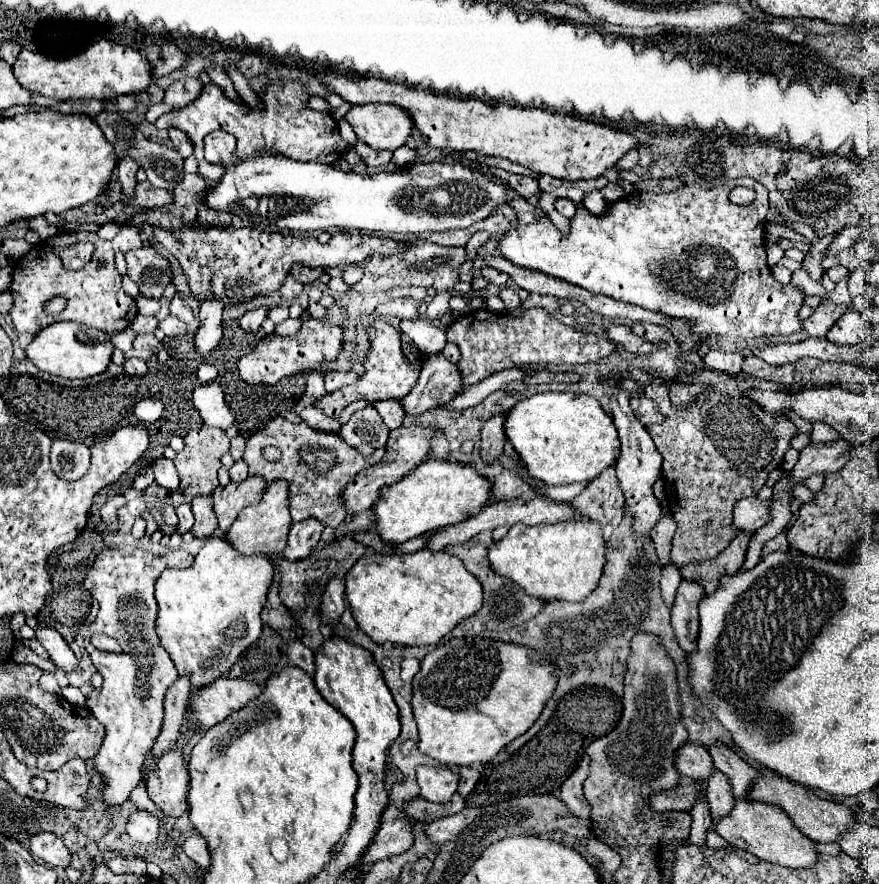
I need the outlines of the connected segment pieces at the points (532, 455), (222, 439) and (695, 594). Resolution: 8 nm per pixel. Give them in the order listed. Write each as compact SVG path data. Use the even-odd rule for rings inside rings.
M543 392L525 398L507 412L503 428L527 472L545 484L591 482L619 456L619 436L611 416L587 394Z
M201 426L195 430L189 430L185 440L185 448L183 452L179 452L173 460L177 474L179 474L179 494L169 494L173 506L177 508L179 504L191 504L195 496L209 496L219 480L217 480L217 470L221 468L221 456L229 450L229 438L221 428L209 428L209 426Z
M683 580L677 590L675 604L671 608L671 624L675 628L677 642L687 656L695 652L695 644L699 636L697 606L699 606L699 600L703 600L703 596L705 596L705 590L699 584Z

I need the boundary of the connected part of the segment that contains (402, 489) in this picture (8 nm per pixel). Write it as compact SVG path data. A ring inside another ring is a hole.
M429 458L399 482L381 488L379 500L373 506L375 530L385 544L403 544L429 530L451 526L467 520L467 516L475 516L475 512L481 512L489 494L489 480L479 476L471 466Z

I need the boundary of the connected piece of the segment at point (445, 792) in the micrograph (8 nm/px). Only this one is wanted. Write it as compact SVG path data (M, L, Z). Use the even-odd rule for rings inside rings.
M419 766L417 768L417 784L421 788L421 796L429 802L449 802L457 792L459 772L447 766Z

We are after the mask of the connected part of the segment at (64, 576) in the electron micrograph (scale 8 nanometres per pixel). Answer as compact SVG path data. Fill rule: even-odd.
M93 556L87 558L87 562L79 564L79 568L71 568L71 570L67 570L67 568L65 568L65 570L63 570L63 568L59 570L57 564L53 564L53 566L51 566L51 576L53 576L51 582L53 582L53 588L51 588L51 592L47 594L45 608L37 614L41 626L55 628L55 630L65 638L67 644L71 644L71 642L75 640L81 624L87 620L89 610L91 610L93 598L91 598L91 594L83 588L83 576L87 574L87 564L91 564L91 560L93 560Z

